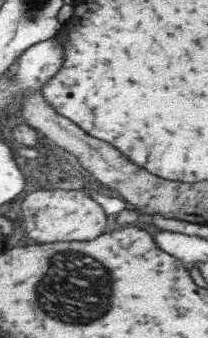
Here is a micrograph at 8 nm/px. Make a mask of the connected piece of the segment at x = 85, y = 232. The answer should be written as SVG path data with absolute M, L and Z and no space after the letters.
M38 186L20 200L20 210L25 239L31 243L92 241L105 234L105 228L109 226L109 218L101 204L82 190L49 190Z

